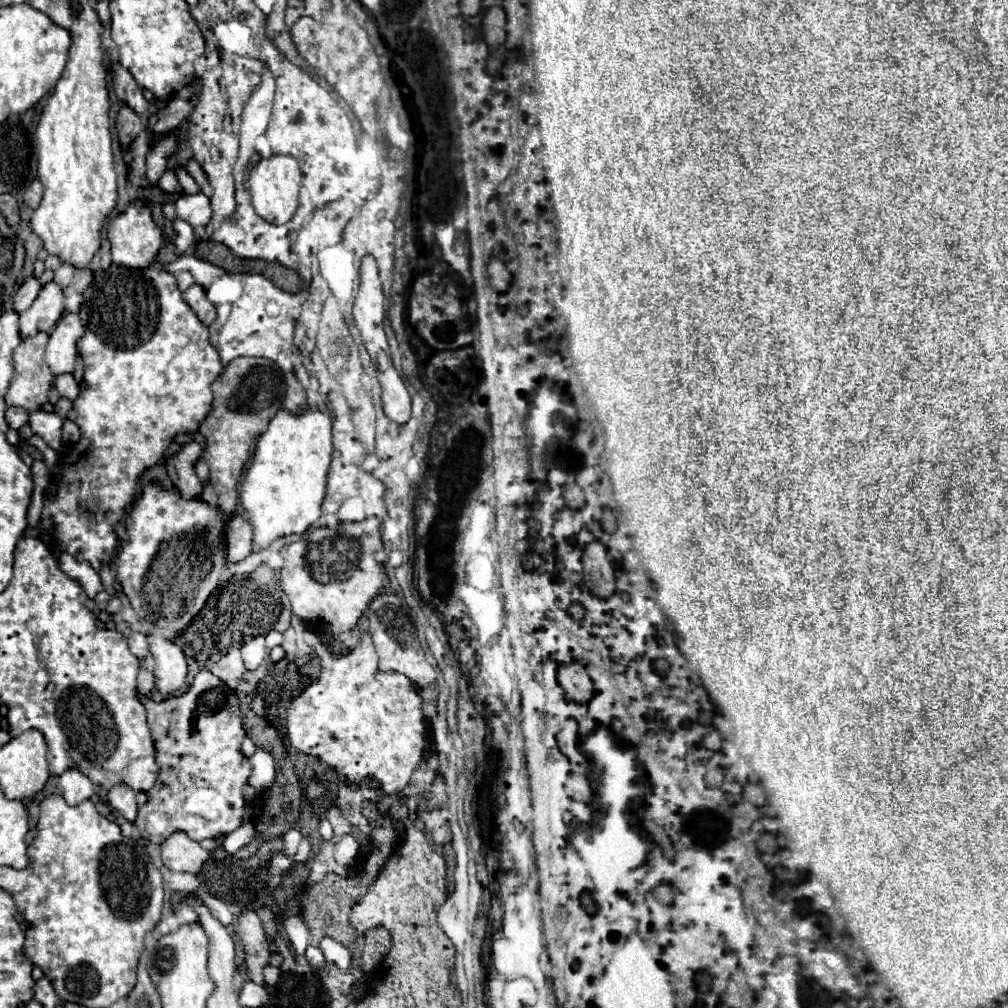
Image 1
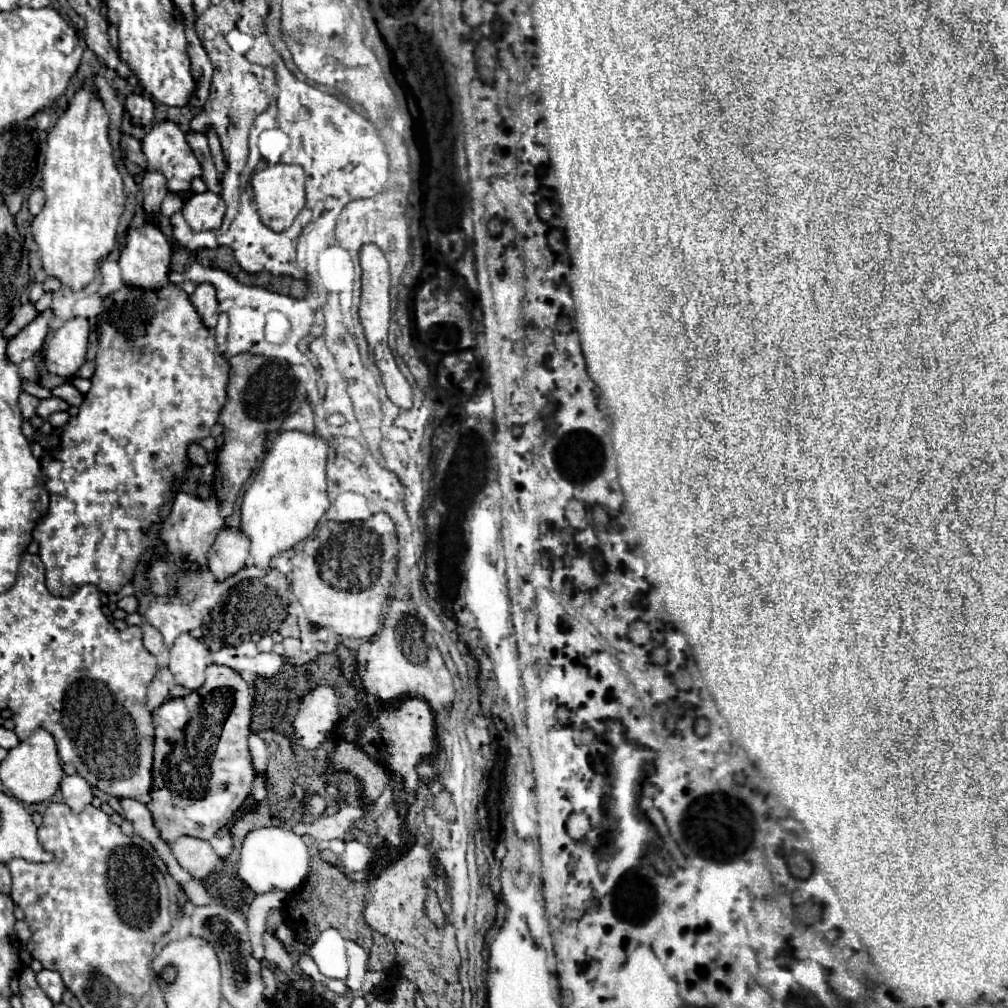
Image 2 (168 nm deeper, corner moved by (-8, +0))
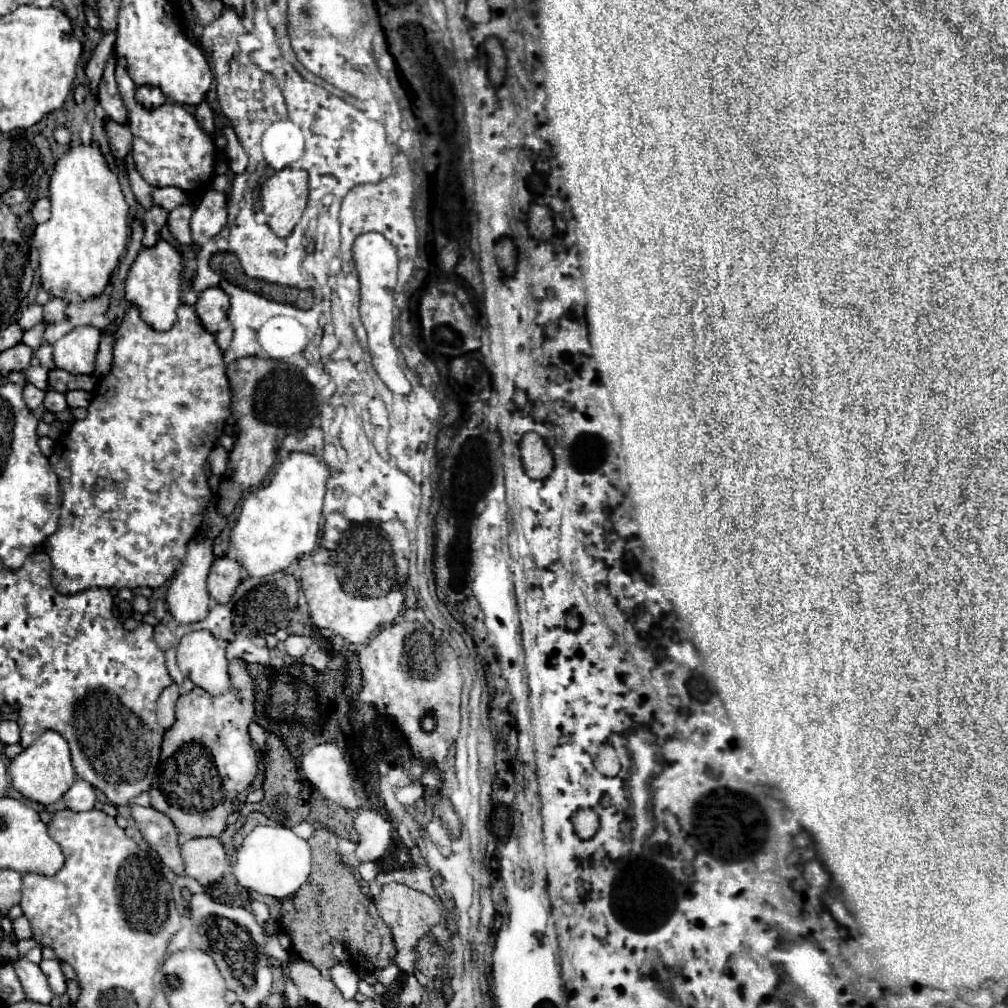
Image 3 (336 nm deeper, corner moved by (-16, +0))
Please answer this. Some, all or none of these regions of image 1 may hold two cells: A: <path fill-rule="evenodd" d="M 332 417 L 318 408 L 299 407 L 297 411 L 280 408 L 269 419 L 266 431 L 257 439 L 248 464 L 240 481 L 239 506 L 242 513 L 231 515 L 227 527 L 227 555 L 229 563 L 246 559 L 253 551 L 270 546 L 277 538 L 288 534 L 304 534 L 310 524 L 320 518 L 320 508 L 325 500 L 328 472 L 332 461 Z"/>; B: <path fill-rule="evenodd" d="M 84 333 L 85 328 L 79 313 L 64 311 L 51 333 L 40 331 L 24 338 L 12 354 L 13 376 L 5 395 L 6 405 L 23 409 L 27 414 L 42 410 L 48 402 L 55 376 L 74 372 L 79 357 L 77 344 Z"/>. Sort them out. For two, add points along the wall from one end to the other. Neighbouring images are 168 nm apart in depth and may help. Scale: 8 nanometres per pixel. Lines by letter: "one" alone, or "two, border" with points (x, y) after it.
A: two, border (243, 513), (252, 526), (252, 543), (255, 550)
B: two, border (49, 333), (43, 352), (43, 360), (55, 375)

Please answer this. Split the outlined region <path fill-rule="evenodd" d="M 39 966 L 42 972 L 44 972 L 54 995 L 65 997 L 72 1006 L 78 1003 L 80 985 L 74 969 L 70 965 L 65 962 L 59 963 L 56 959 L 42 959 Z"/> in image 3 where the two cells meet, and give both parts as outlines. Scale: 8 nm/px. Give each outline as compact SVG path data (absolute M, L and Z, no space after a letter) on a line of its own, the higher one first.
M42 959L39 966L42 972L44 972L48 985L50 985L54 995L66 997L67 982L64 973L62 973L60 963L56 959Z
M65 962L60 963L62 973L66 978L67 982L67 991L66 991L66 1000L69 1001L72 1006L78 1003L78 998L80 996L80 985L78 984L76 973L70 965Z

